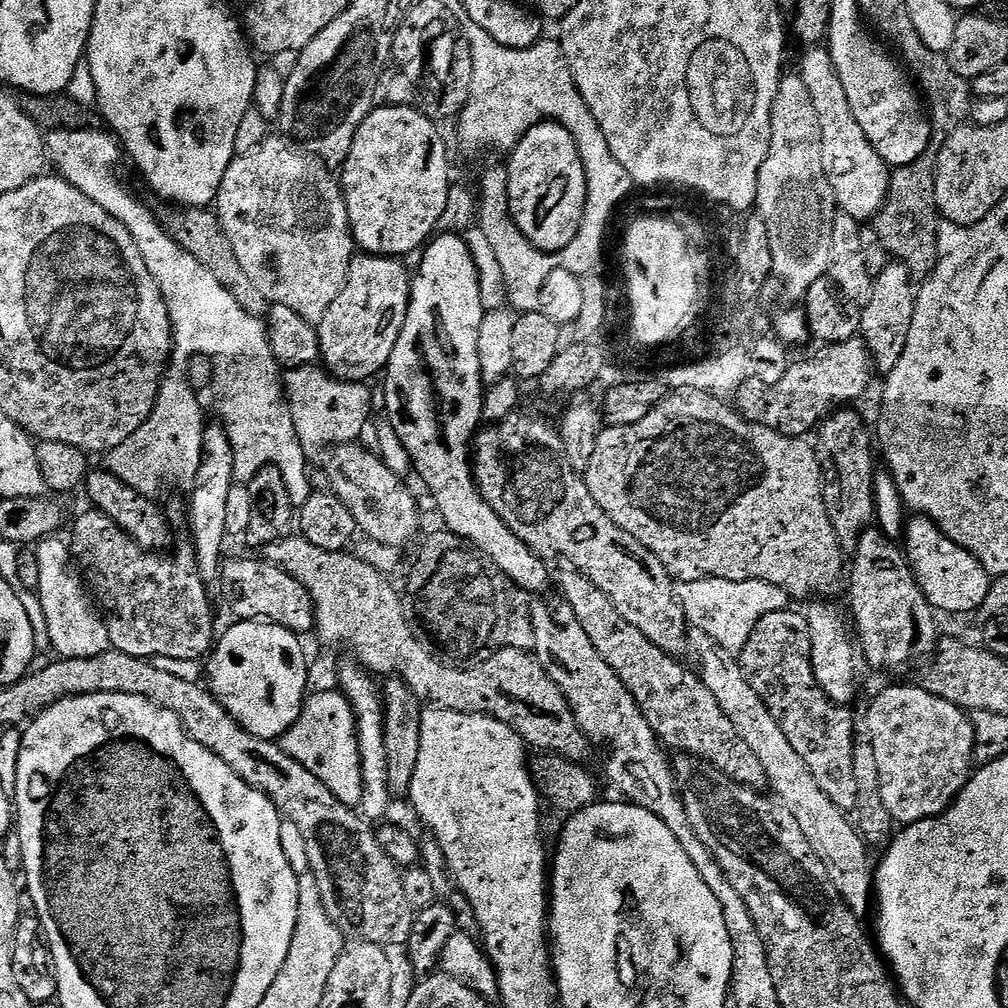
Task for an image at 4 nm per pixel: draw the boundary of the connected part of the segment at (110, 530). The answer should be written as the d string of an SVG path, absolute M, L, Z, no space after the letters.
M89 511L82 513L72 524L70 551L108 625L109 645L117 652L138 656L142 660L174 658L199 661L207 657L214 647L212 600L208 597L211 596L210 590L203 582L193 545L185 542L173 556L145 551L106 513Z

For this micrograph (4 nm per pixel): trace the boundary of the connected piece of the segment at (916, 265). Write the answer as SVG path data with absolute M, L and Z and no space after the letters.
M926 154L910 166L897 168L888 182L888 197L878 217L880 244L889 252L893 261L902 263L913 281L923 282L936 267L936 224L927 216L936 212L935 204L936 156Z

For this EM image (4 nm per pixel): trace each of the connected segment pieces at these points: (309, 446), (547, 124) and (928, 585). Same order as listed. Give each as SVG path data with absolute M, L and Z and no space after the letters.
M320 366L287 369L283 373L282 381L293 416L294 430L308 458L320 456L325 451L324 456L333 446L350 444L361 439L359 436L363 434L364 427L368 424L368 415L372 412L372 392L367 383L340 381Z
M546 120L542 124L535 124L511 149L510 156L512 156L512 161L507 161L506 164L508 169L508 205L518 230L522 230L525 238L541 252L560 253L578 234L588 198L587 174L574 137L570 130L562 127L561 124Z
M919 514L913 515L906 524L906 539L908 538L908 548L906 555L908 564L912 567L912 577L916 580L921 594L927 598L937 613L940 612L972 612L975 613L982 606L982 602L988 593L990 577L988 571L962 546L958 546L951 538L939 528L934 521L927 516Z

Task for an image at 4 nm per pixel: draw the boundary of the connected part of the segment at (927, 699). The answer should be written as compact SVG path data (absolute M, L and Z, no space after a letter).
M923 686L888 688L878 693L868 708L868 740L876 759L878 791L893 821L900 826L942 815L951 808L953 800L967 786L974 772L974 732L969 713L946 702L946 698L930 694Z

